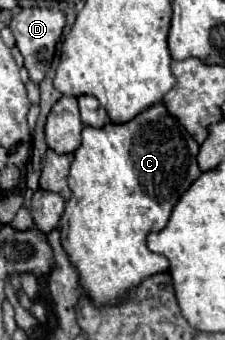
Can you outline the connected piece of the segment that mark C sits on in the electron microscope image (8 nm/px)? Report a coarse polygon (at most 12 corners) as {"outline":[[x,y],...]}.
{"outline":[[166,110],[84,126],[58,228],[96,306],[168,270],[202,174]]}

